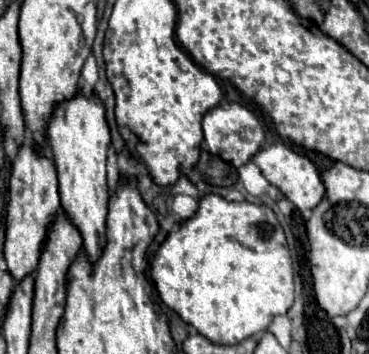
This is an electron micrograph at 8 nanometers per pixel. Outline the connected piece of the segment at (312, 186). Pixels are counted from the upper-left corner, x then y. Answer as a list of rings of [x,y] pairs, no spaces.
[[[274,143],[270,145],[268,149],[260,149],[252,163],[262,171],[262,175],[274,185],[278,187],[300,211],[308,211],[308,209],[314,209],[326,195],[326,187],[322,183],[322,177],[318,173],[318,169],[314,167],[314,163],[304,157],[304,155],[298,155],[294,153],[292,149],[288,149],[286,145],[282,143]]]

